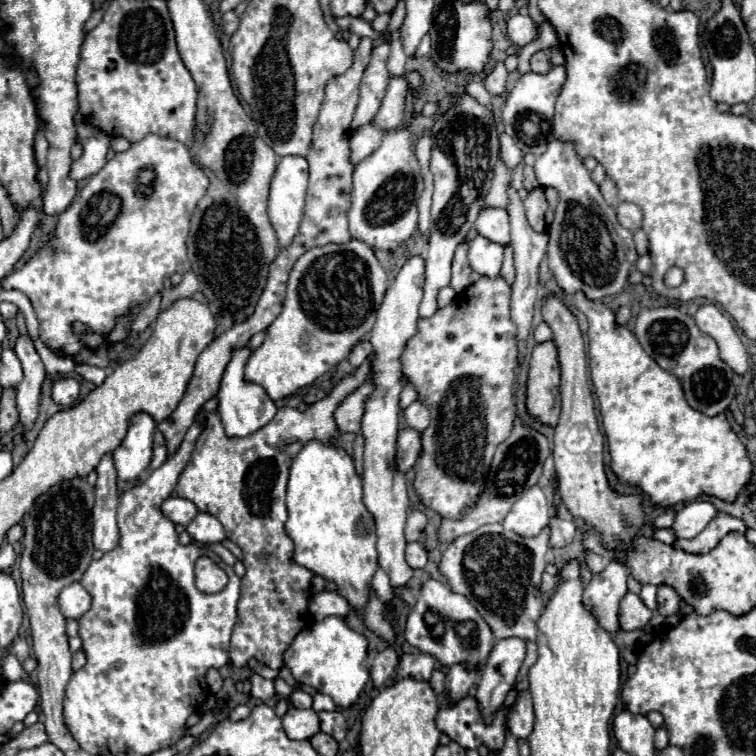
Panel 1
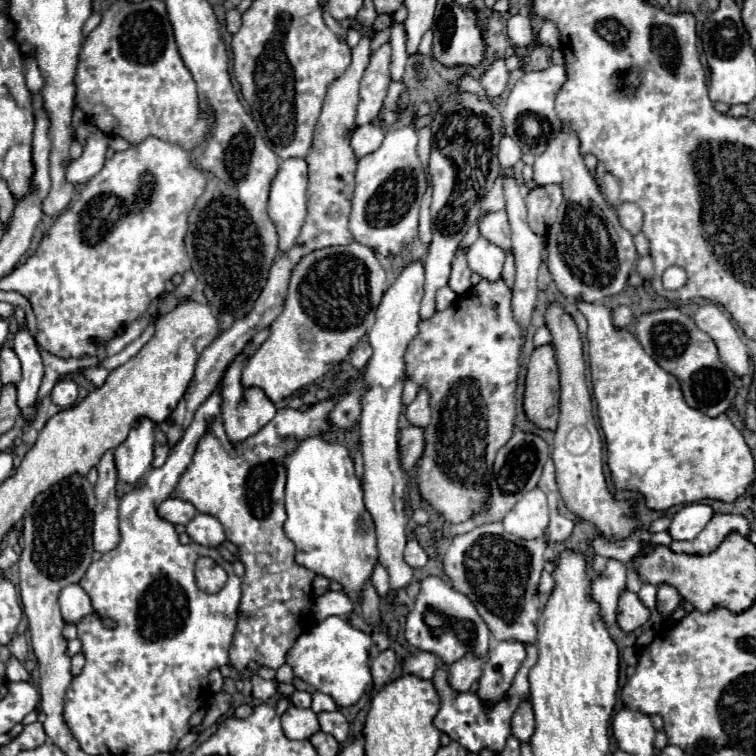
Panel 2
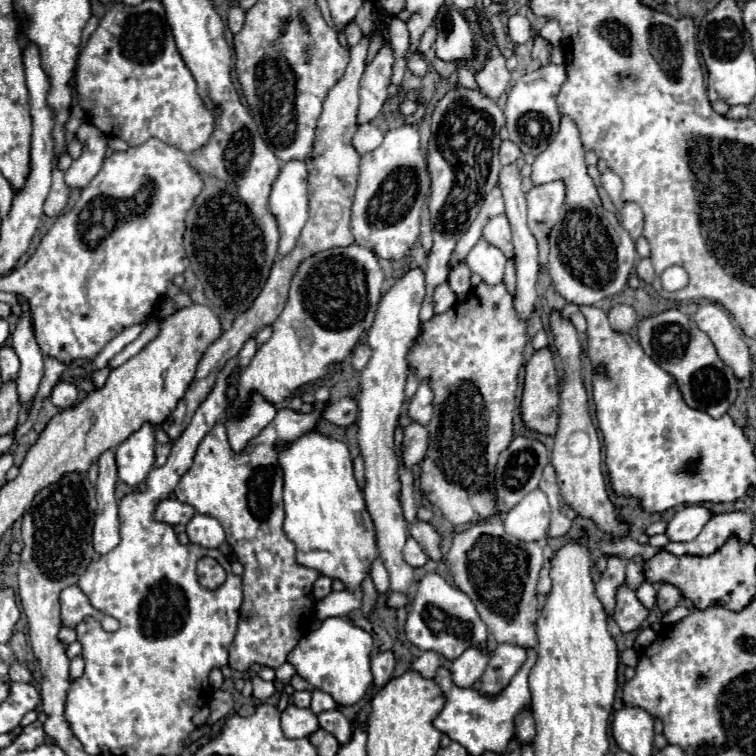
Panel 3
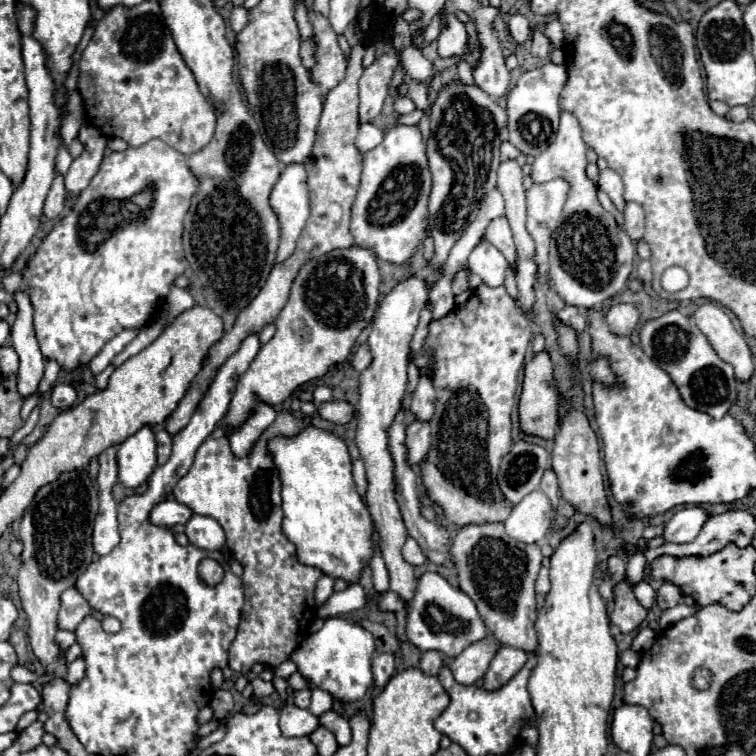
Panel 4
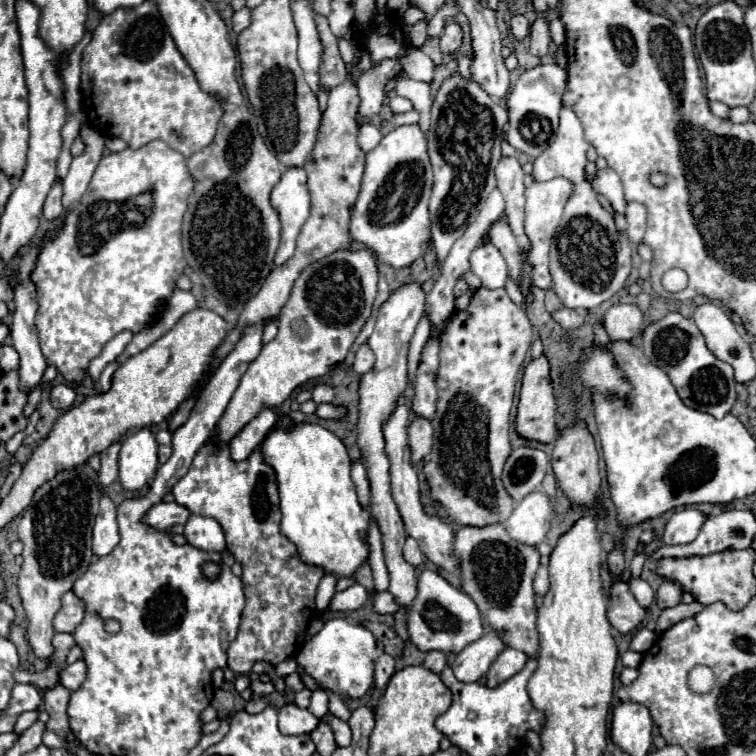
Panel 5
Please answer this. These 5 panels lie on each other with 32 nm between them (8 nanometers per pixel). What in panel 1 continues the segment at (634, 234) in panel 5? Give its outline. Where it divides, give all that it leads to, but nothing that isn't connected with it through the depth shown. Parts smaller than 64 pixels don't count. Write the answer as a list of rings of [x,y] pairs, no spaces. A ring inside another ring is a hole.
[[[622,202],[618,208],[616,208],[616,214],[618,214],[618,220],[624,228],[628,228],[630,232],[638,230],[642,226],[642,212],[636,204],[630,204],[630,202]]]

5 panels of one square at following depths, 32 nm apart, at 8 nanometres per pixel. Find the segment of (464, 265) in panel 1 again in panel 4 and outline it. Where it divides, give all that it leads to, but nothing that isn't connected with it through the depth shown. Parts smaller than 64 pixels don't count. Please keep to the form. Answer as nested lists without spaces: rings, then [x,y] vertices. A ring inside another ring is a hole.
[[[462,268],[460,272],[456,272],[456,276],[452,278],[452,290],[454,290],[454,294],[462,294],[462,292],[466,292],[470,288],[468,286],[468,274],[470,274],[468,268]]]

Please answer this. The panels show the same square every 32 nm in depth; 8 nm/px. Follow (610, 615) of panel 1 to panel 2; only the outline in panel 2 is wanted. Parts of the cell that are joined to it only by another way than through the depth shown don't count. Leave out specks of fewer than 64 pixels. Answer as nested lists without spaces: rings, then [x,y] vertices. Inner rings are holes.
[[[608,560],[608,566],[590,584],[590,598],[600,606],[600,616],[604,624],[616,626],[616,608],[622,592],[626,590],[626,564],[618,560]]]

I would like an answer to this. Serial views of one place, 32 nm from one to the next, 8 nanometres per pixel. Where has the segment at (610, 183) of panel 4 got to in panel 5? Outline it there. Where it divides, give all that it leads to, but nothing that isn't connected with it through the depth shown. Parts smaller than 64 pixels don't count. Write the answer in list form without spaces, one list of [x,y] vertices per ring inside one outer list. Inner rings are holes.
[[[612,168],[598,170],[594,178],[590,178],[590,176],[586,176],[586,178],[592,182],[592,186],[598,194],[604,194],[610,200],[610,204],[614,206],[616,212],[624,214],[626,200],[624,200],[624,194],[622,194],[622,182],[620,182],[620,176]]]

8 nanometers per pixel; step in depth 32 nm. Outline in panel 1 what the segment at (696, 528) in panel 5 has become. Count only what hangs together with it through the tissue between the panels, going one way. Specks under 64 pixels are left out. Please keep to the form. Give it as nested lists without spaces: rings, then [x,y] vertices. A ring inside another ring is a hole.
[[[694,500],[694,502],[688,502],[676,516],[672,528],[676,532],[678,538],[694,538],[696,534],[700,534],[706,524],[718,516],[718,510],[712,502],[706,502],[706,500]]]

